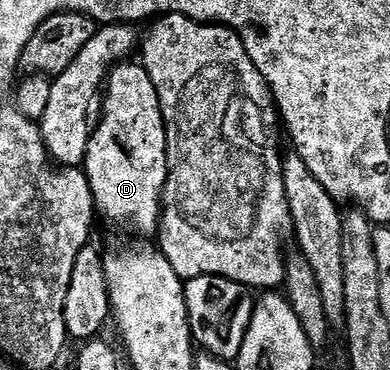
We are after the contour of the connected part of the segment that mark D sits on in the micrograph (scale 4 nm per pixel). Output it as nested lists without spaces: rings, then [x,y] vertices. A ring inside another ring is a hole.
[[[117,63],[108,74],[106,91],[102,96],[104,117],[101,118],[100,124],[98,120],[92,129],[82,171],[88,175],[97,213],[128,232],[136,232],[132,234],[148,238],[151,237],[151,232],[153,235],[160,226],[160,209],[168,177],[168,135],[160,109],[158,90],[154,90],[154,82],[150,82],[150,74],[145,70],[143,63],[132,63]]]

